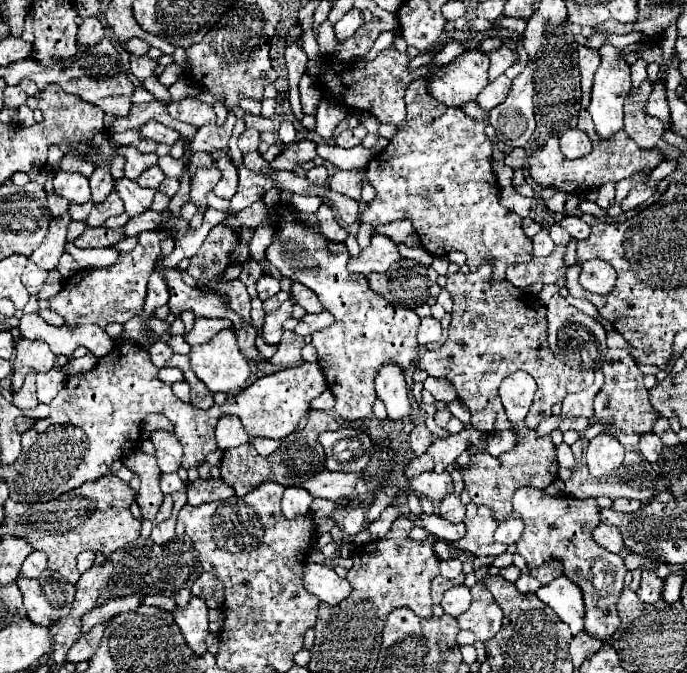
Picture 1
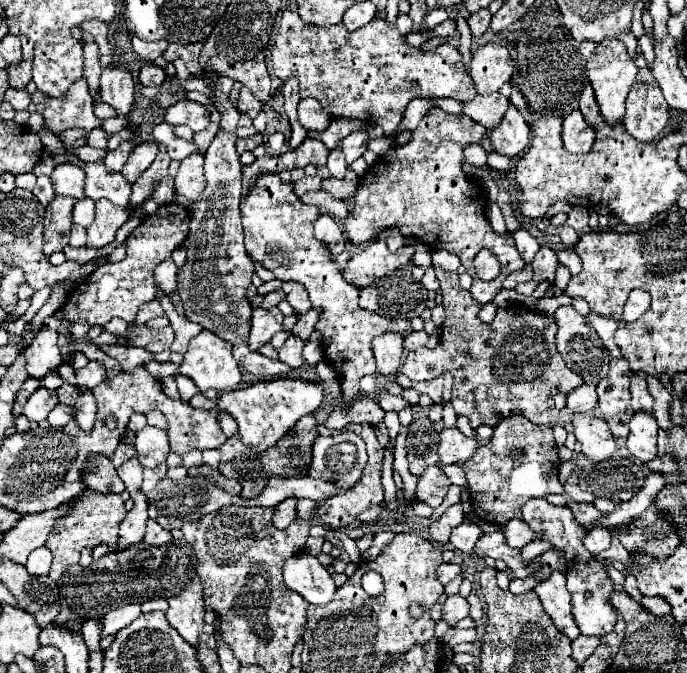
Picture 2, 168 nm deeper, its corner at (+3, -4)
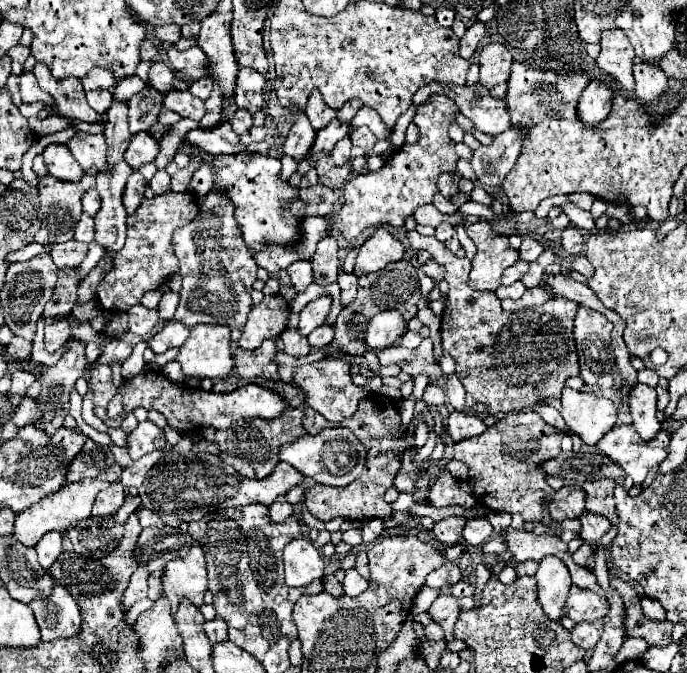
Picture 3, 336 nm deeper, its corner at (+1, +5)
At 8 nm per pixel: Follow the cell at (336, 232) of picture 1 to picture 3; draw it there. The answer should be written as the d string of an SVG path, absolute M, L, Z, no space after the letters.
M327 234L319 244L317 252L311 260L313 264L313 280L321 286L327 286L337 280L339 272L339 246L331 234Z

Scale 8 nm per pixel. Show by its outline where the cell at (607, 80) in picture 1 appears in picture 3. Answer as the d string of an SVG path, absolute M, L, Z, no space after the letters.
M605 30L601 34L601 52L597 56L597 66L605 74L609 74L621 90L635 90L635 78L633 78L633 46L629 38L625 38L625 32Z

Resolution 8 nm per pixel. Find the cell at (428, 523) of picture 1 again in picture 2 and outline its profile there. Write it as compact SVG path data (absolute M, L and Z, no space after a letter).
M461 523L459 527L453 529L451 533L451 545L461 551L461 553L471 553L479 535L481 535L481 527L479 525L473 525L473 523Z

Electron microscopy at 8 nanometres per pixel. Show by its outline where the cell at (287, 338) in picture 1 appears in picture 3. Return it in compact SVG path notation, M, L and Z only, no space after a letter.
M285 330L281 334L281 340L283 340L283 350L289 354L289 356L307 356L311 352L311 346L307 342L305 336L299 336L297 330Z

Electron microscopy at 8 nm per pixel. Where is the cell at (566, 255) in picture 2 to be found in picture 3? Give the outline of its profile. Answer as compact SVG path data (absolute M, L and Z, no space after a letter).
M575 256L575 258L571 260L571 270L577 270L577 272L583 274L583 276L593 274L593 266L587 262L585 256Z

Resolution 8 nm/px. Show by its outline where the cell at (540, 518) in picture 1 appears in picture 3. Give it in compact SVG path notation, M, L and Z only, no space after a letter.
M571 586L569 598L565 602L565 614L575 622L595 622L603 620L609 612L609 602L595 594L593 590Z

